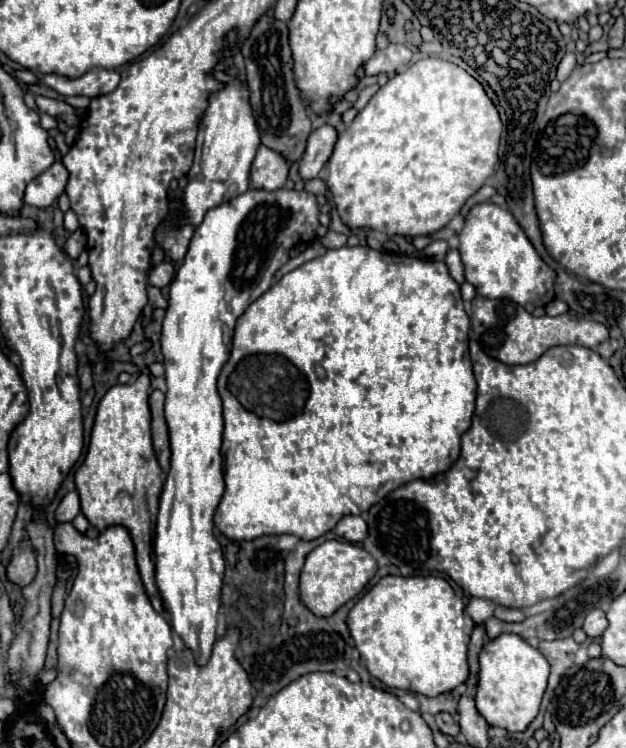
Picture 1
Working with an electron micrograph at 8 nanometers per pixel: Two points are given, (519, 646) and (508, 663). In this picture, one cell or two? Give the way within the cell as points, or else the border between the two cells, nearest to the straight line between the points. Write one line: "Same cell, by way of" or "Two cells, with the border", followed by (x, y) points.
Same cell, by way of (511, 655)

